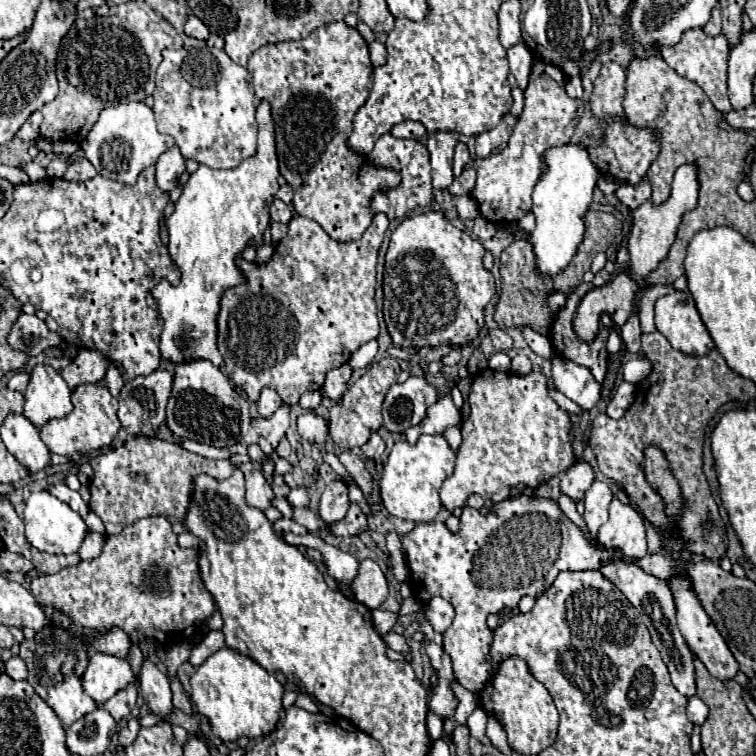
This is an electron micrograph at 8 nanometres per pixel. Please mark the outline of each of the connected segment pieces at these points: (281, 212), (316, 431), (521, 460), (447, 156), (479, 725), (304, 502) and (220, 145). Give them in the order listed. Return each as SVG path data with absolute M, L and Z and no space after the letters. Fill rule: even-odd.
M274 199L272 201L272 207L270 207L270 217L272 221L280 221L280 223L290 223L292 219L292 211L286 203L282 203L280 199Z
M306 411L304 415L298 417L298 433L310 443L324 445L328 437L328 421L314 411Z
M484 369L470 385L468 403L470 417L462 425L462 443L456 451L456 469L452 477L448 477L440 487L440 501L444 509L454 511L456 507L464 507L470 493L478 493L484 499L492 499L494 503L516 497L522 493L522 489L536 487L544 479L550 479L574 465L576 457L570 445L570 417L550 399L548 379L542 373L532 371L530 375L512 375L510 371Z
M438 131L428 137L426 143L430 151L430 163L432 163L432 185L436 189L446 189L452 185L452 155L456 147L456 139L448 131Z
M478 707L470 717L468 717L468 729L470 729L470 735L474 739L478 739L480 743L484 745L492 745L488 735L486 735L486 721L488 721L488 715Z
M298 487L298 489L292 489L290 495L288 495L288 501L294 505L294 507L308 507L310 505L310 495L304 487Z
M164 49L164 59L156 71L156 91L154 91L154 115L160 133L166 133L174 139L184 159L194 159L198 163L204 163L208 167L222 167L222 169L234 169L244 159L252 157L256 153L256 97L252 89L252 77L250 73L234 63L224 51L220 49L178 49L170 51Z

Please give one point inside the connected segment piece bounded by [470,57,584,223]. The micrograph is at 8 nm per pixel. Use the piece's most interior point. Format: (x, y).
(503, 190)

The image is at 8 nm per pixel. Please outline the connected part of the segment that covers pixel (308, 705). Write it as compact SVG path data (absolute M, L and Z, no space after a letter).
M300 692L299 695L297 696L297 699L294 703L297 707L306 709L306 711L311 712L311 713L317 713L319 712L319 708L316 703L314 703L313 699L309 696L306 695L307 693L302 693Z

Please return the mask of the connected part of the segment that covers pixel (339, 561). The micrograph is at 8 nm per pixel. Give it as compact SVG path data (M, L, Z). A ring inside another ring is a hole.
M284 533L284 539L290 543L290 545L306 545L310 549L318 549L322 555L324 555L324 563L326 563L326 569L328 573L342 581L342 583L352 583L352 579L356 577L358 573L358 559L352 555L352 553L344 553L332 545L328 545L322 537L318 535L312 535L312 533L306 533L304 537L300 535L292 535L292 533Z

